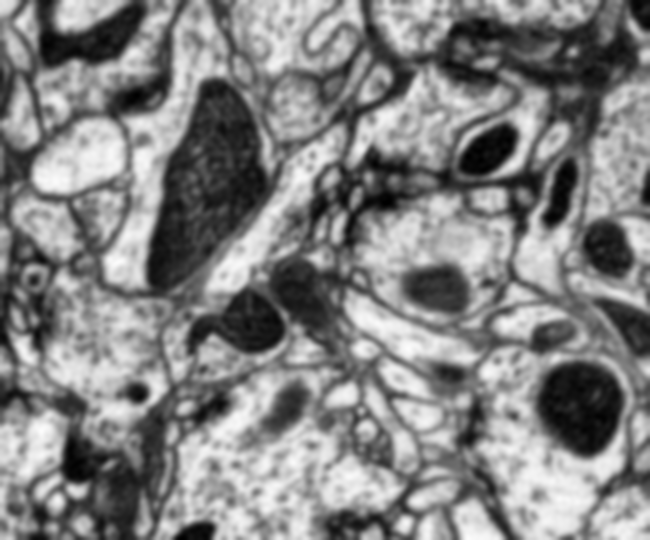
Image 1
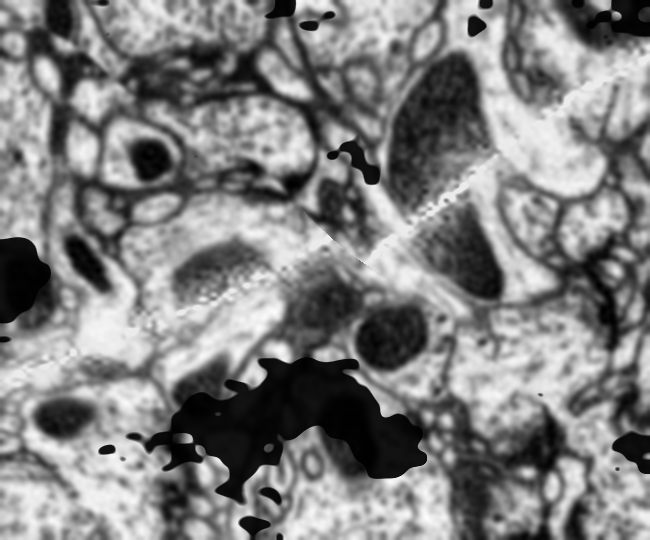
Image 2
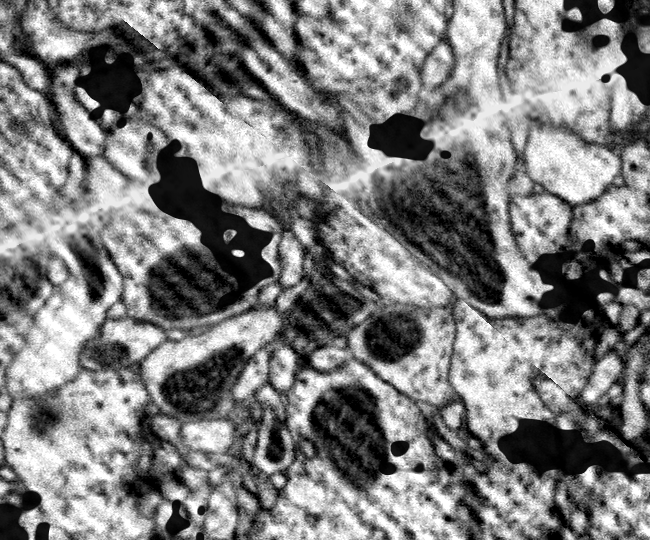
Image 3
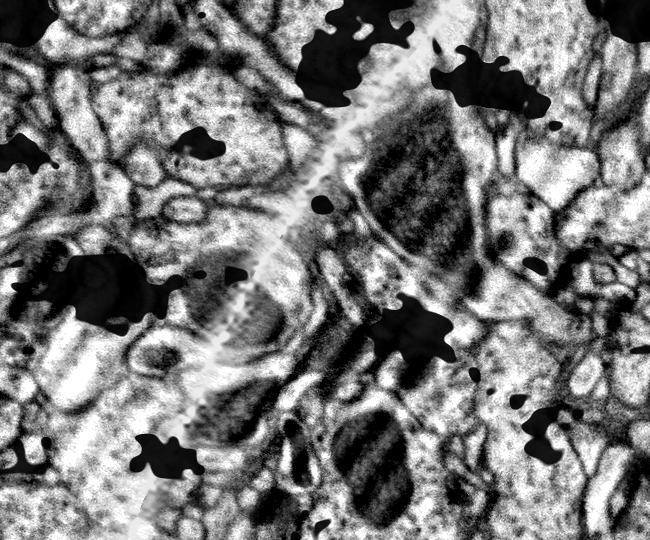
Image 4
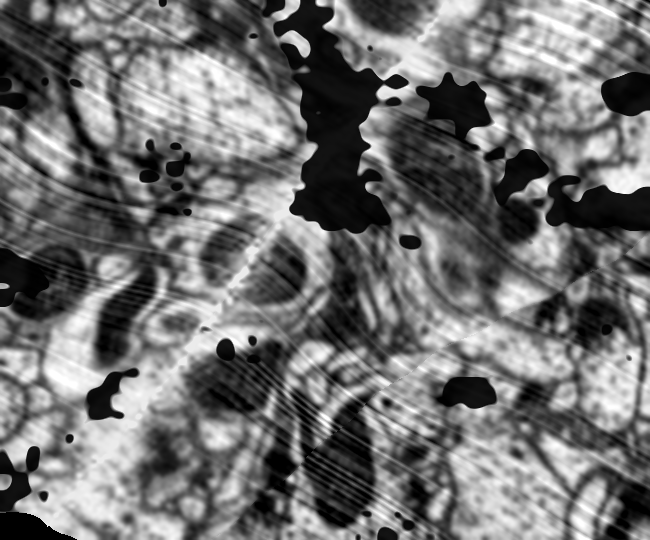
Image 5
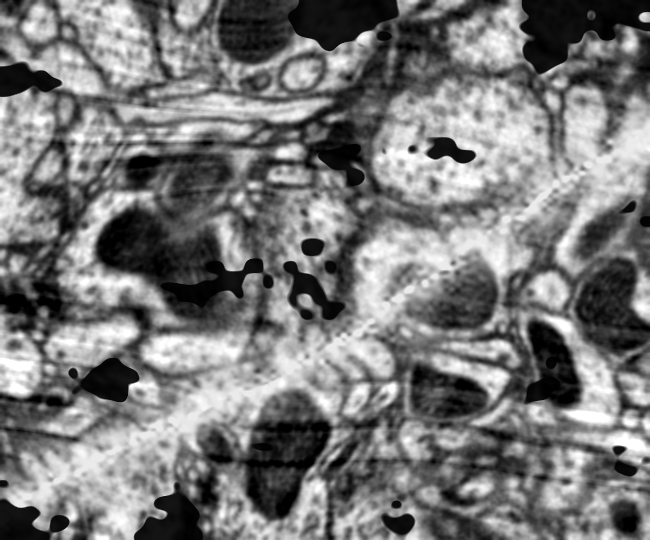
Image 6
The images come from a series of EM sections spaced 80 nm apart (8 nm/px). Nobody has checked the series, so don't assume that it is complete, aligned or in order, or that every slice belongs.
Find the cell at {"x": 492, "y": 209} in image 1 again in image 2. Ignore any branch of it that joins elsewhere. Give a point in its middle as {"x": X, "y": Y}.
{"x": 158, "y": 207}

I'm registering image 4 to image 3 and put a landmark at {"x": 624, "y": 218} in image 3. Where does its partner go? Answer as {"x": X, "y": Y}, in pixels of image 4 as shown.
{"x": 606, "y": 221}

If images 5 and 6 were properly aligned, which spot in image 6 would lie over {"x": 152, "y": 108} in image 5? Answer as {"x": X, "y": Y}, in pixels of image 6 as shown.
{"x": 515, "y": 140}

